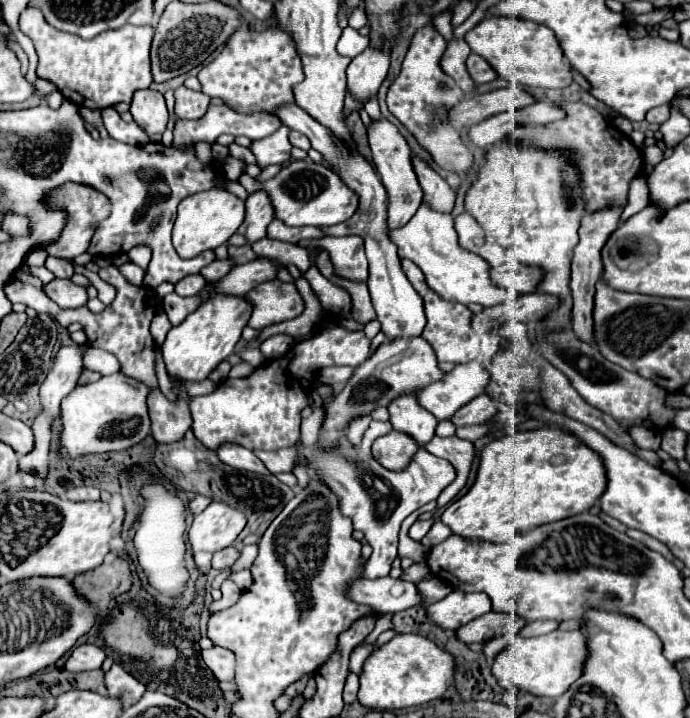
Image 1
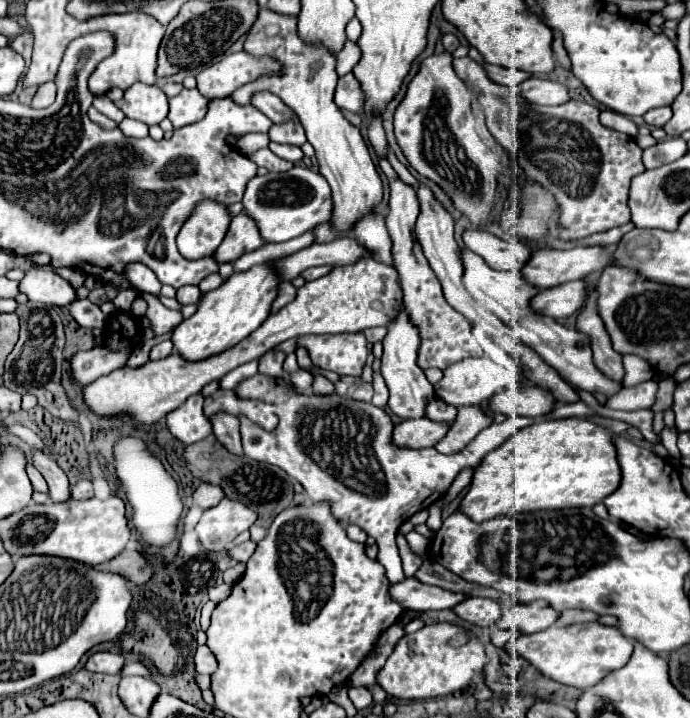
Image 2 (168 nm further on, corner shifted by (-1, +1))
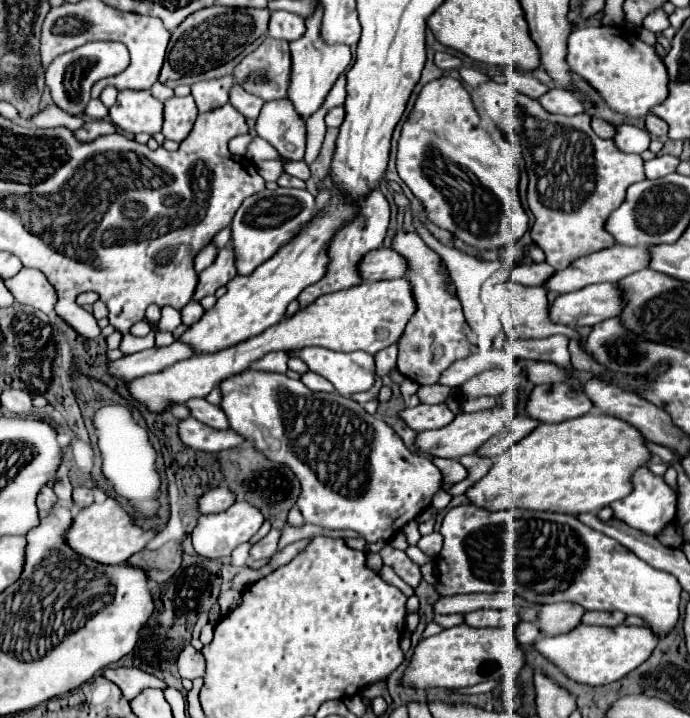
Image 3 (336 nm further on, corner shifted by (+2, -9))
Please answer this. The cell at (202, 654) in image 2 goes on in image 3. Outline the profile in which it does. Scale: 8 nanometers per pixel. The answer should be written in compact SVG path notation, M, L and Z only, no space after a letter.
M192 645L184 647L184 651L178 657L178 669L184 679L196 679L206 673L206 661L200 651L196 651Z

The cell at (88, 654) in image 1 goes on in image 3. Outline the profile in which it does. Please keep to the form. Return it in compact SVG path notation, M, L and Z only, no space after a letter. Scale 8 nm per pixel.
M136 667L104 669L100 675L104 675L106 679L110 679L112 683L116 683L128 701L134 699L146 687L158 687L158 689L166 687L166 683L162 679L150 675L150 673L142 671L142 669L136 669Z

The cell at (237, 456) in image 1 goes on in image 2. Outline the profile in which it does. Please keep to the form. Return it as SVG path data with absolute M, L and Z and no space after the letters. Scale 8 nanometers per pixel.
M215 413L215 417L211 417L211 423L213 423L217 441L221 441L231 453L243 455L241 435L239 435L239 419L231 413Z

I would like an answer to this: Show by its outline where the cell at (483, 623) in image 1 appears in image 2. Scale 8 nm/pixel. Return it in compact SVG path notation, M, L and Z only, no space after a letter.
M533 601L531 605L515 605L511 611L503 613L501 621L497 621L495 629L519 629L521 633L537 633L551 627L559 617L547 605L547 601Z

